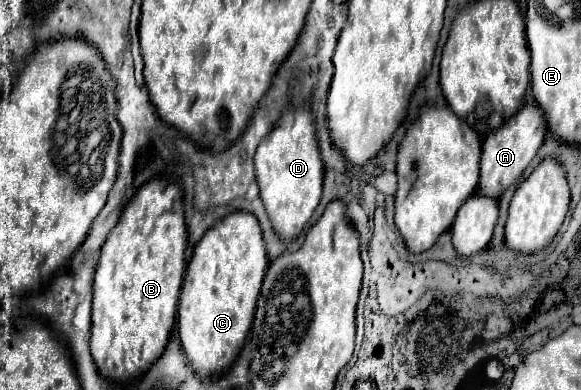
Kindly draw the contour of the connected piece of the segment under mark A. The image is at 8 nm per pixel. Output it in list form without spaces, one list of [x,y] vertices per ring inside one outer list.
[[[523,106],[503,128],[491,132],[483,142],[481,154],[481,178],[479,192],[489,198],[499,198],[511,184],[515,184],[531,160],[537,156],[547,132],[547,122],[537,106]]]

